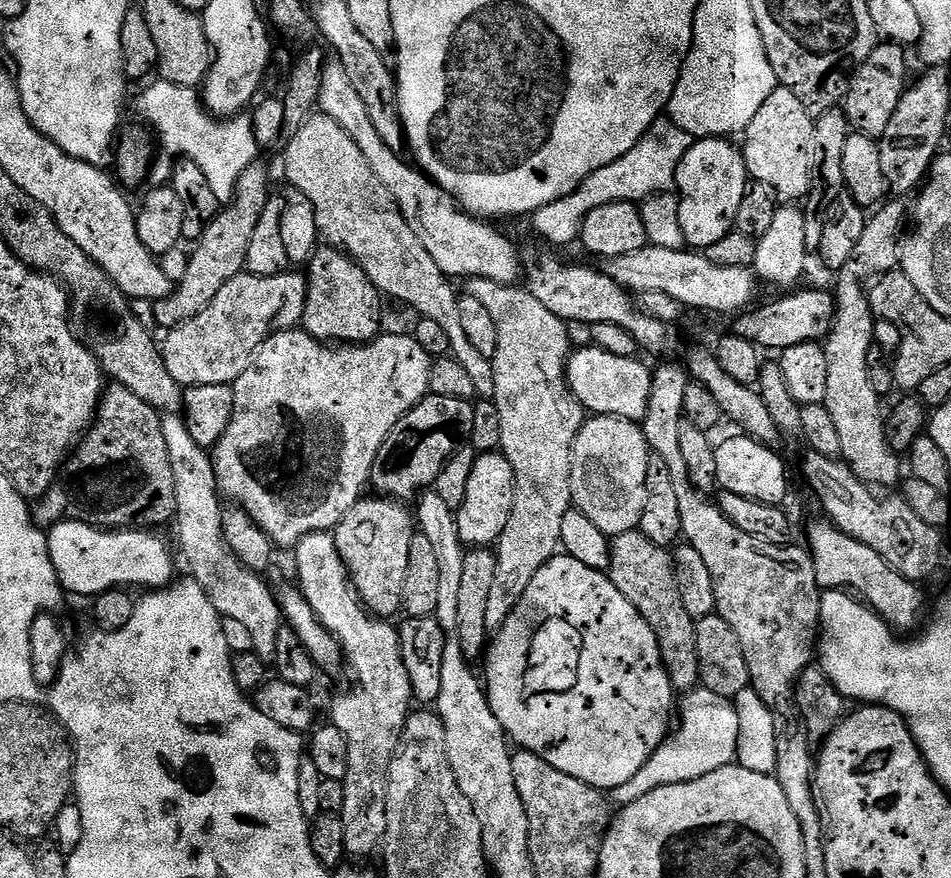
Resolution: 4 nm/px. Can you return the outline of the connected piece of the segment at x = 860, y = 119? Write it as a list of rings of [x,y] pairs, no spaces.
[[[880,42],[870,54],[870,58],[866,58],[866,62],[856,68],[842,105],[844,113],[848,115],[852,132],[860,132],[863,136],[873,138],[886,134],[890,117],[894,115],[894,110],[898,110],[898,102],[904,97],[910,84],[908,60],[904,57],[904,52],[905,49],[899,44]]]

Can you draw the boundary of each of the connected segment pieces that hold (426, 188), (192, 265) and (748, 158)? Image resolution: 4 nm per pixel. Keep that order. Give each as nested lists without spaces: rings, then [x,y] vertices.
[[[339,62],[329,63],[322,74],[319,111],[325,116],[334,118],[334,122],[338,122],[338,126],[342,126],[342,130],[346,130],[346,134],[350,134],[350,138],[354,138],[358,150],[362,150],[362,158],[366,158],[366,162],[370,162],[370,170],[374,170],[374,174],[378,174],[378,182],[382,182],[382,186],[386,186],[386,190],[390,190],[394,202],[400,207],[402,218],[406,218],[406,222],[410,226],[410,230],[414,230],[418,242],[422,242],[422,246],[426,246],[426,254],[430,254],[430,258],[434,258],[434,262],[438,262],[438,270],[442,270],[449,278],[457,278],[456,276],[486,278],[490,282],[499,284],[516,284],[519,281],[519,276],[521,279],[520,252],[498,229],[491,228],[488,225],[491,223],[485,222],[483,219],[469,216],[467,212],[458,207],[455,198],[449,192],[437,186],[435,180],[425,176],[411,163],[408,165],[400,152],[390,150],[390,146],[386,146],[386,142],[382,142],[382,137],[378,135],[378,130],[370,119],[366,105],[362,103],[360,95],[354,91],[354,86],[346,75],[344,65]]]
[[[263,162],[251,164],[242,172],[242,178],[238,178],[238,186],[234,190],[232,200],[228,205],[221,207],[214,222],[210,222],[208,229],[195,241],[193,248],[196,249],[193,250],[192,257],[188,260],[183,247],[166,250],[166,254],[158,257],[166,278],[178,282],[172,295],[151,305],[153,318],[164,330],[181,328],[183,324],[190,322],[190,318],[198,318],[198,314],[202,314],[202,310],[206,310],[206,306],[214,302],[218,290],[222,290],[222,286],[226,286],[230,278],[245,271],[250,238],[254,238],[254,229],[262,218],[262,210],[269,206],[268,168]]]
[[[777,86],[770,94],[770,98],[762,102],[762,110],[754,114],[754,122],[750,122],[750,126],[742,133],[742,141],[744,140],[742,151],[749,177],[757,184],[770,186],[770,190],[774,190],[781,201],[803,201],[812,185],[812,143],[815,125],[815,119],[808,113],[806,106],[798,102],[798,97],[790,90]]]

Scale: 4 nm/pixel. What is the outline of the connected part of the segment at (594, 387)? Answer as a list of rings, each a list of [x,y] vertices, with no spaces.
[[[595,346],[587,347],[577,347],[568,357],[568,385],[580,404],[592,416],[643,421],[650,406],[653,369],[647,368],[636,356],[618,358],[618,354],[606,354],[606,350]]]

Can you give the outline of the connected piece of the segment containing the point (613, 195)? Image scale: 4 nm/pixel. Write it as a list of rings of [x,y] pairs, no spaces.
[[[661,118],[652,124],[651,130],[641,138],[634,150],[622,154],[618,162],[610,162],[610,166],[602,166],[602,170],[594,170],[586,182],[578,186],[566,198],[558,198],[558,202],[550,202],[533,212],[530,223],[544,240],[552,244],[576,244],[586,218],[598,206],[610,206],[614,202],[643,202],[663,192],[672,192],[676,187],[676,171],[686,158],[686,150],[694,143],[694,138],[686,134],[674,121]]]

